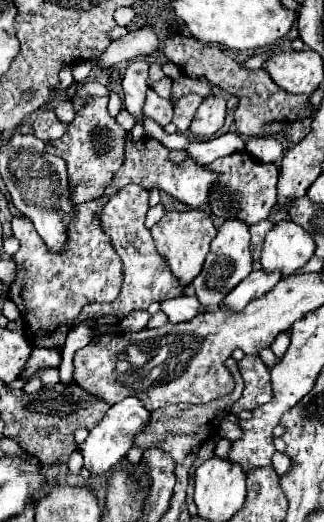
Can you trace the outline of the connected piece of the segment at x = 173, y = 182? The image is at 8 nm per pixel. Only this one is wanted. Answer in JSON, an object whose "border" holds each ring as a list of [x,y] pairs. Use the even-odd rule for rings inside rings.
{"border":[[[127,133],[127,145],[125,145],[123,165],[115,173],[111,185],[105,189],[105,195],[111,197],[121,187],[125,187],[127,183],[137,183],[137,185],[143,185],[147,191],[151,191],[153,187],[157,187],[159,191],[167,193],[169,197],[173,197],[173,199],[177,199],[177,201],[181,201],[181,203],[197,209],[197,207],[207,205],[209,189],[211,189],[211,185],[217,179],[219,179],[217,173],[207,171],[205,167],[197,165],[191,157],[183,165],[171,165],[171,161],[169,161],[169,149],[165,149],[159,141],[155,141],[155,139],[143,139],[143,141],[133,143],[131,135]]]}

